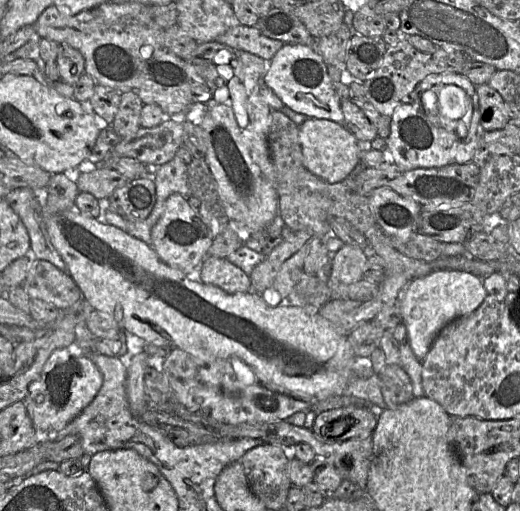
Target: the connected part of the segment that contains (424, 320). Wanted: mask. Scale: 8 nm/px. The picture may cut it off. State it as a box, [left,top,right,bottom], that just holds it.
[401,269,487,360]

